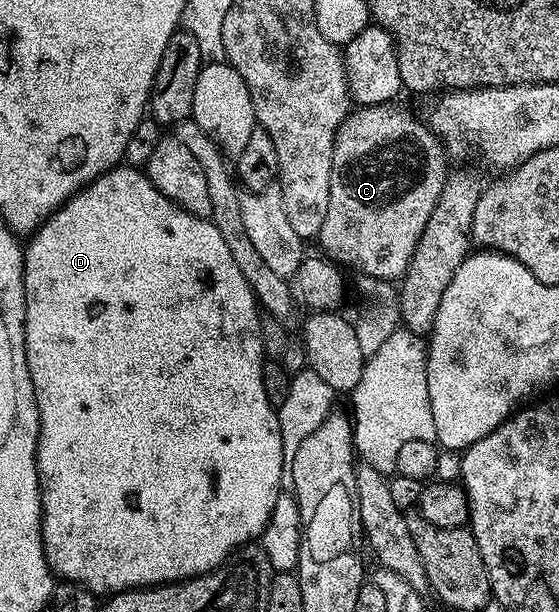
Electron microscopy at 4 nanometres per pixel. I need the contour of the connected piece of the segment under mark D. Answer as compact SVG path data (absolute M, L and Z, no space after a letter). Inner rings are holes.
M124 163L116 169L108 169L101 177L96 177L90 185L79 190L70 201L65 201L37 228L36 233L28 238L25 250L25 354L27 355L27 371L31 375L31 383L37 400L41 434L37 440L37 474L41 484L42 535L45 544L45 559L48 568L58 578L74 585L84 585L94 595L112 595L124 593L127 589L147 589L151 585L169 585L173 581L185 581L189 577L198 577L213 569L224 566L229 554L243 545L256 542L275 511L275 503L283 495L281 480L283 479L283 436L280 434L278 410L267 399L267 391L263 387L263 375L267 364L267 354L261 338L261 318L259 302L252 287L239 271L226 240L219 233L218 227L204 217L196 217L183 207L179 207L167 195L163 195L151 183L149 174L140 168Z

